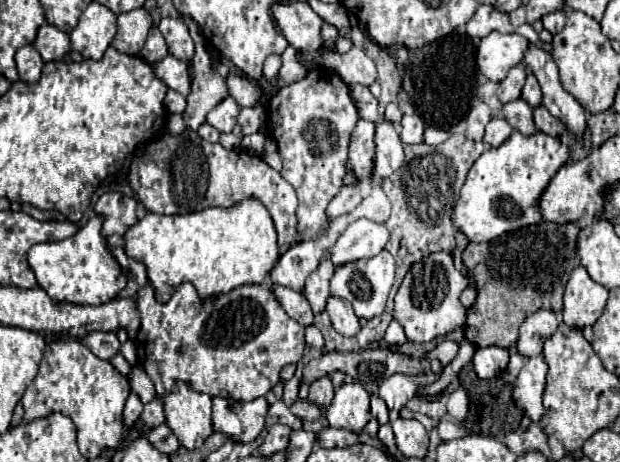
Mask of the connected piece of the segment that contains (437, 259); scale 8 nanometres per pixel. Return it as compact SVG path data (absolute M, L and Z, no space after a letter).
M434 252L412 264L406 272L396 296L394 296L394 318L412 342L430 342L436 336L444 336L466 322L466 308L460 304L460 292L470 284L464 272L454 268L450 252Z

